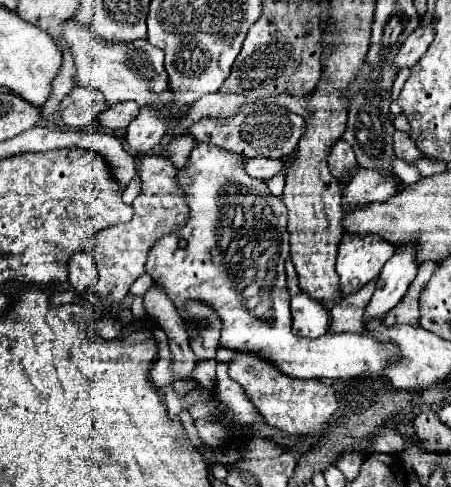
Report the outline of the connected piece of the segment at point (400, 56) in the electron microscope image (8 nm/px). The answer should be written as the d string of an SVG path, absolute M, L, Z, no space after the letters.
M425 26L425 28L417 28L399 48L395 60L391 64L395 64L395 72L399 72L401 68L411 68L427 50L427 46L433 42L433 28Z

